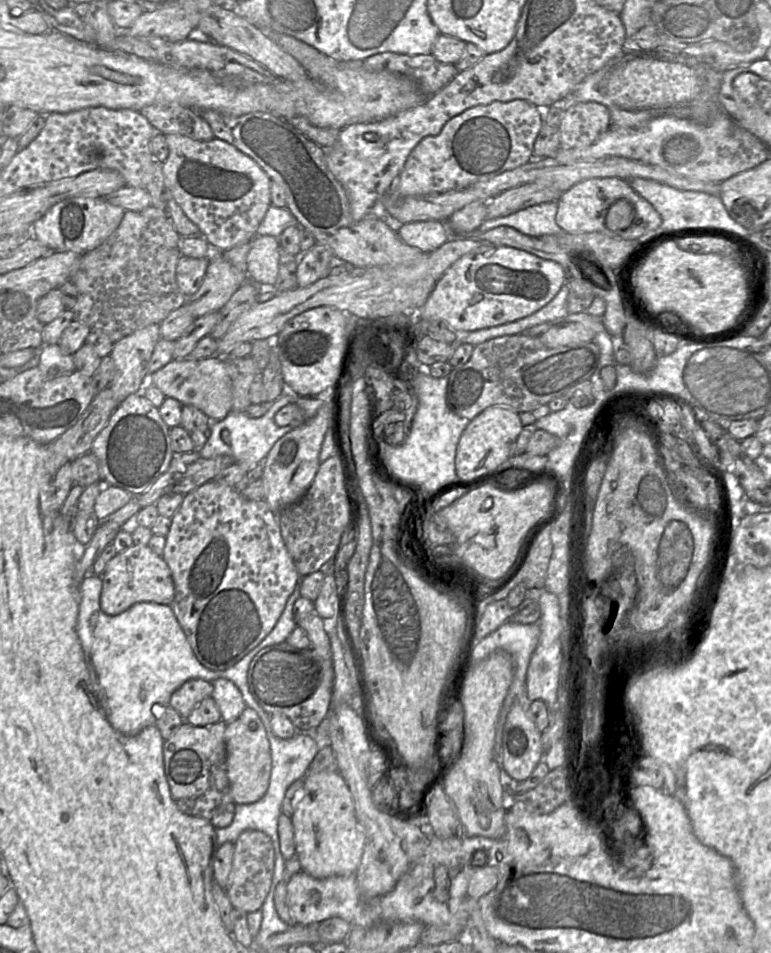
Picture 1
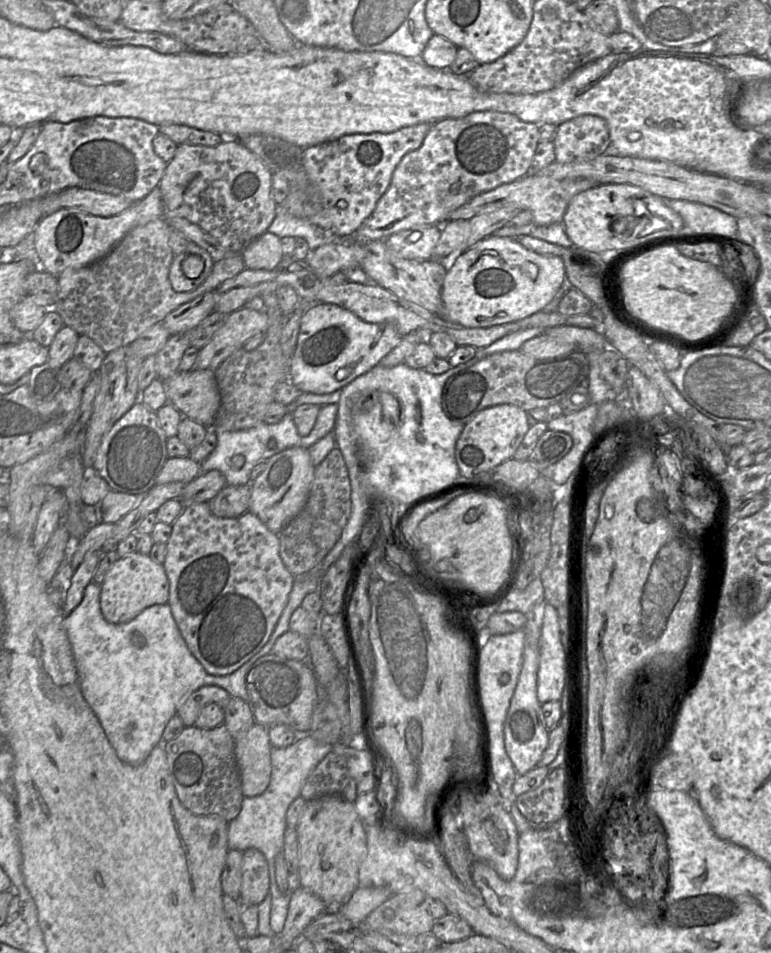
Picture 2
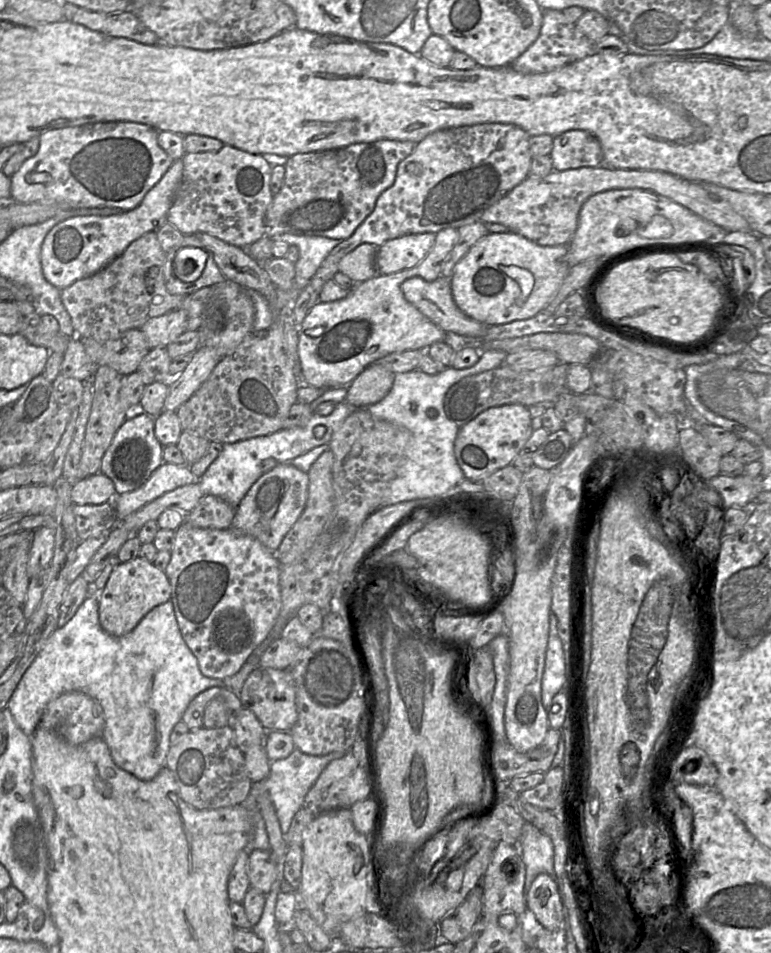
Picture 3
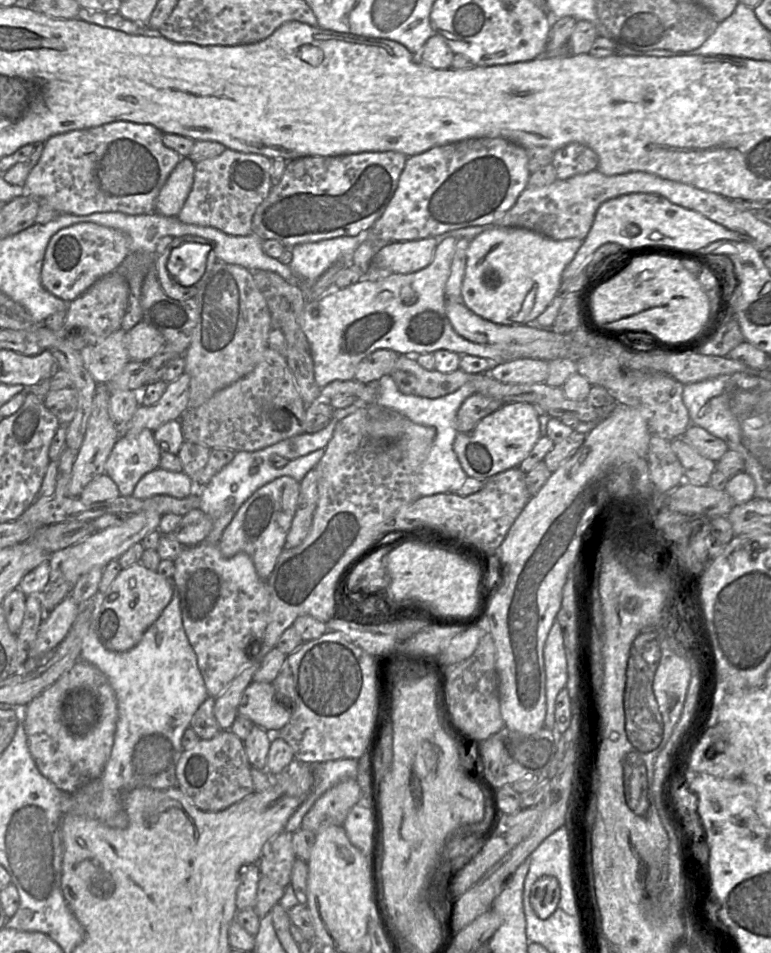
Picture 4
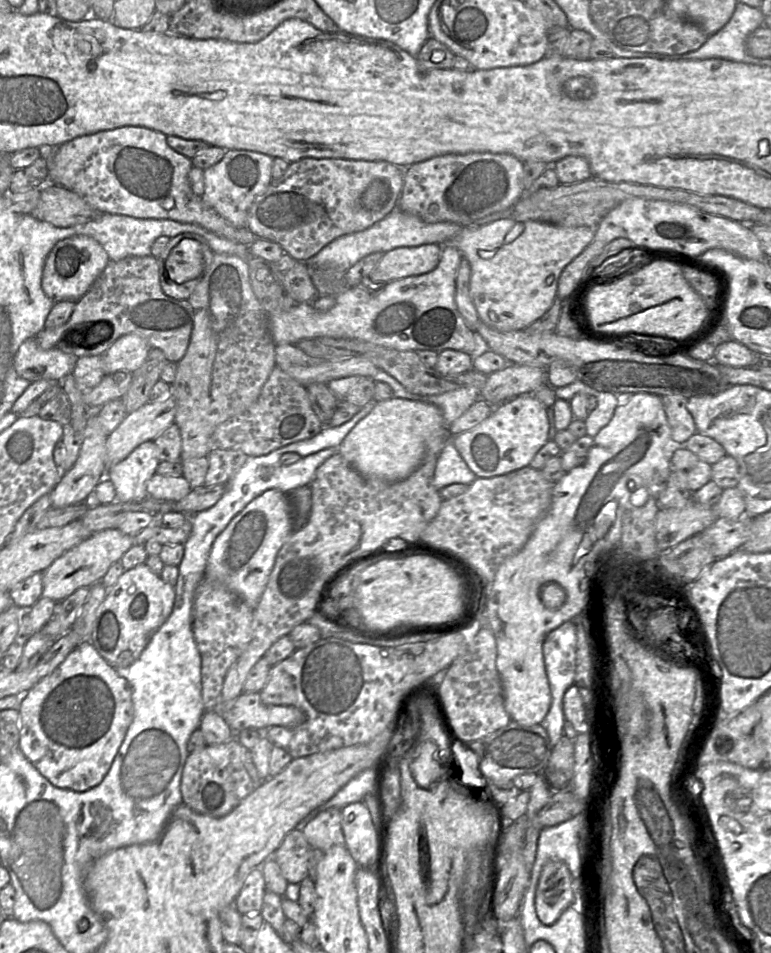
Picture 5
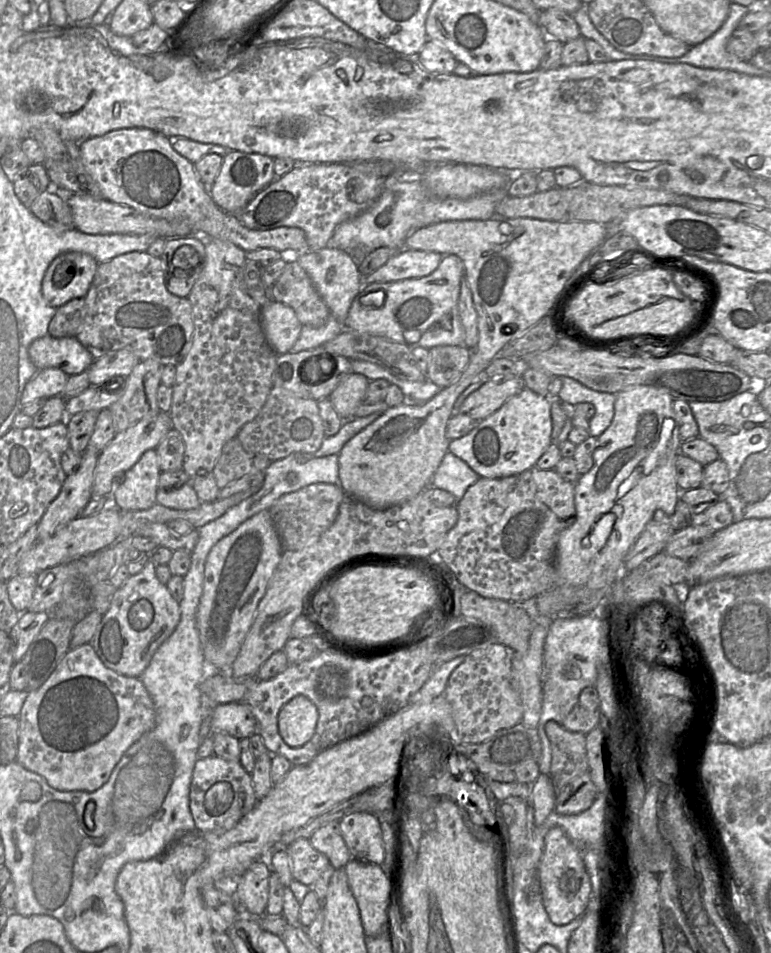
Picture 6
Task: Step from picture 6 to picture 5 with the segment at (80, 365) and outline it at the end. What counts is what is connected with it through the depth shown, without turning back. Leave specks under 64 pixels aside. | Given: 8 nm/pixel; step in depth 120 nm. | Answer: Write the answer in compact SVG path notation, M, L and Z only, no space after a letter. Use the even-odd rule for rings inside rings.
M34 338L19 347L14 367L17 374L31 383L41 379L62 382L73 373L78 357L53 348L42 349Z

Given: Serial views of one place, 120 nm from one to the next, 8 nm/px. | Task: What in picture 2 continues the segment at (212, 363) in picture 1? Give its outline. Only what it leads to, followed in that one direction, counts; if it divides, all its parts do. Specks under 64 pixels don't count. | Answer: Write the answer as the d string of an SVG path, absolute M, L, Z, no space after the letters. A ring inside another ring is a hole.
M178 371L164 381L164 384L168 402L174 405L183 417L212 427L221 403L215 371Z

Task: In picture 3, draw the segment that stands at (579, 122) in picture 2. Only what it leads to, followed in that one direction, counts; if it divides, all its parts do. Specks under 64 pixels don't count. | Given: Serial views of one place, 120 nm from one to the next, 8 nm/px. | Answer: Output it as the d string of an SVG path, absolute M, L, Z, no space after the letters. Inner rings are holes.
M569 130L553 137L550 156L554 171L604 165L599 140L585 130Z

